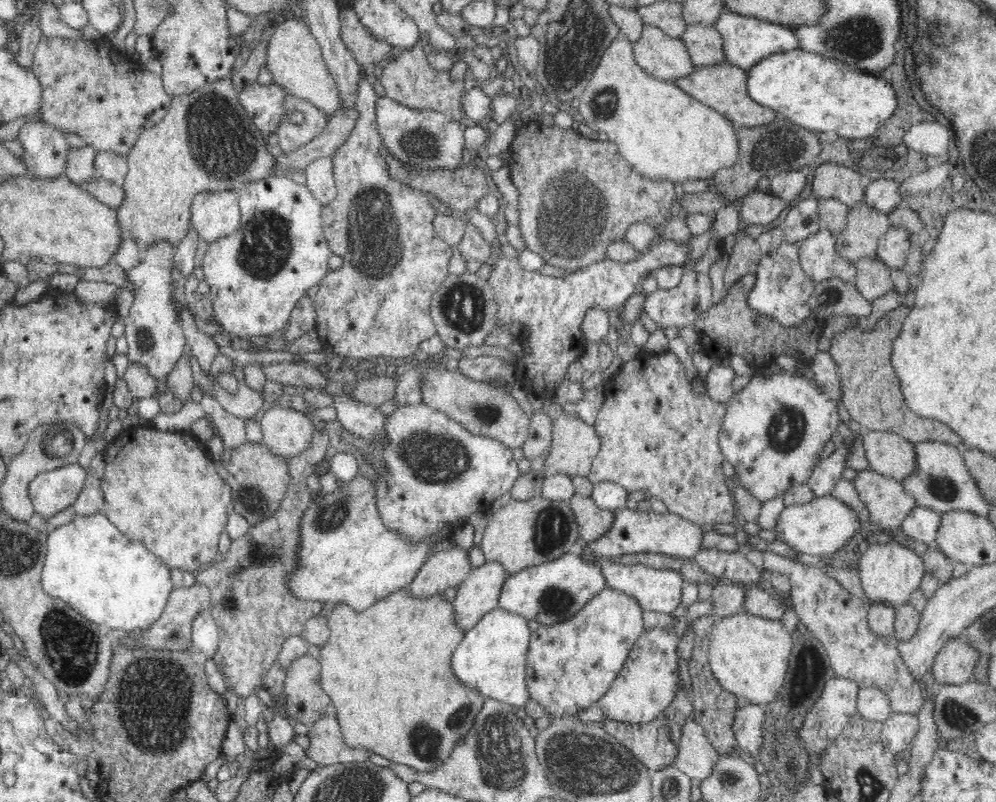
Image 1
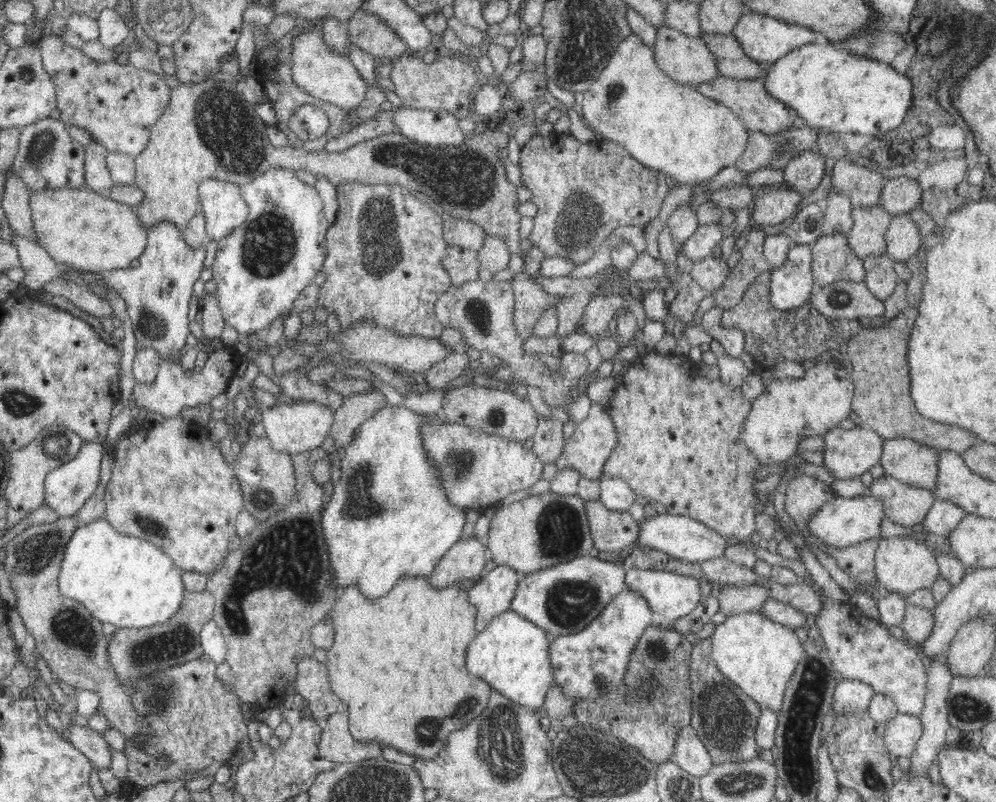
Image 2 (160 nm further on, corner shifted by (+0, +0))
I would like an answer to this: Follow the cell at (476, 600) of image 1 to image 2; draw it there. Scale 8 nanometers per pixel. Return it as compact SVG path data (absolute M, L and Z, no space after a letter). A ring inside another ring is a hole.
M497 565L490 572L484 572L476 581L476 584L466 593L468 593L468 601L477 609L476 630L480 632L497 615L511 610L512 598L516 592L516 586L520 580L521 574L516 572L508 565Z

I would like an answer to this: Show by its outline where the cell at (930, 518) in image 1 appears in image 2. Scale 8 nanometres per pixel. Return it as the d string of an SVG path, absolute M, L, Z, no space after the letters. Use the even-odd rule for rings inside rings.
M935 500L935 504L929 511L925 522L922 524L930 534L943 537L950 535L955 526L959 524L969 513L946 500Z

